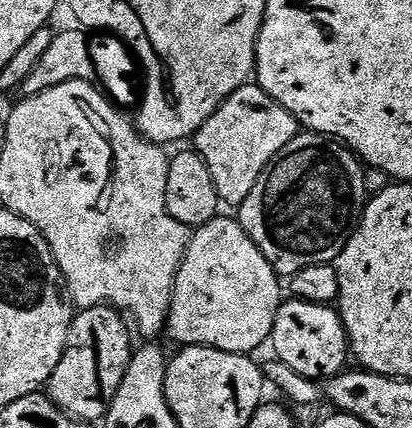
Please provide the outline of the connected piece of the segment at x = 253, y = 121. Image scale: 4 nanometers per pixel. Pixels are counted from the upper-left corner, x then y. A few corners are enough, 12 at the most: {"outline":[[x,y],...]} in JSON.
{"outline":[[240,87],[192,139],[218,197],[241,206],[296,119]]}

